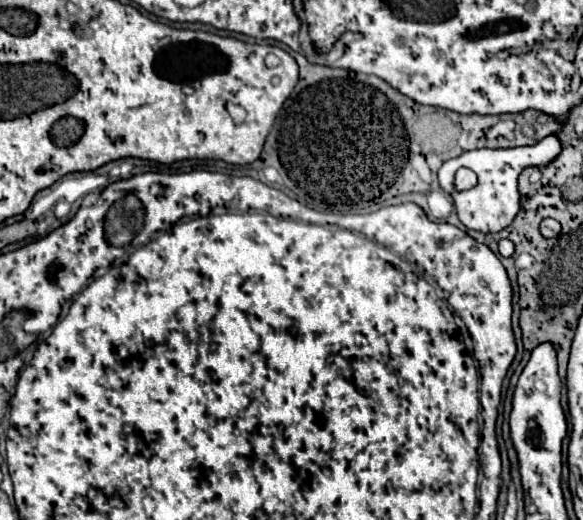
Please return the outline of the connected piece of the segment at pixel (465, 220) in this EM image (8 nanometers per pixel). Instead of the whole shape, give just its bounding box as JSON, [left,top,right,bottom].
[439,135,561,233]

